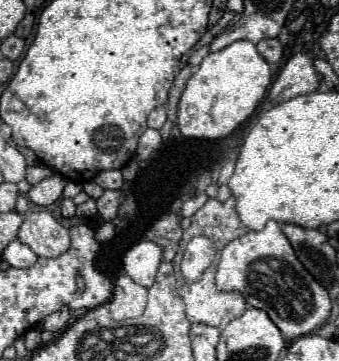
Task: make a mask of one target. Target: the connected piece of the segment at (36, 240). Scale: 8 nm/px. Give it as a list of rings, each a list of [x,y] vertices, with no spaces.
[[[41,210],[41,212],[31,212],[21,228],[17,238],[27,244],[37,256],[47,256],[47,258],[55,258],[61,256],[63,252],[69,250],[71,246],[71,238],[69,238],[69,230],[63,228],[49,212]]]

